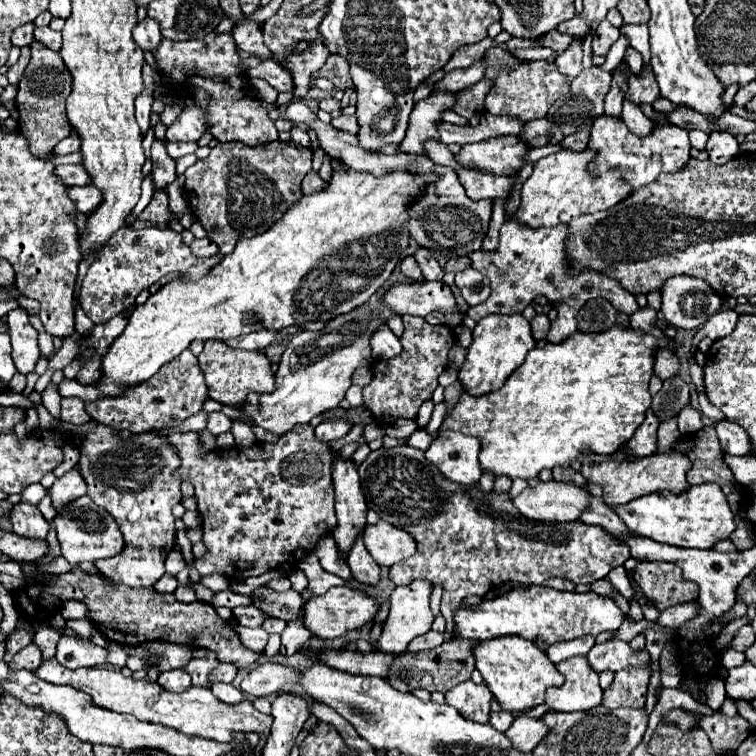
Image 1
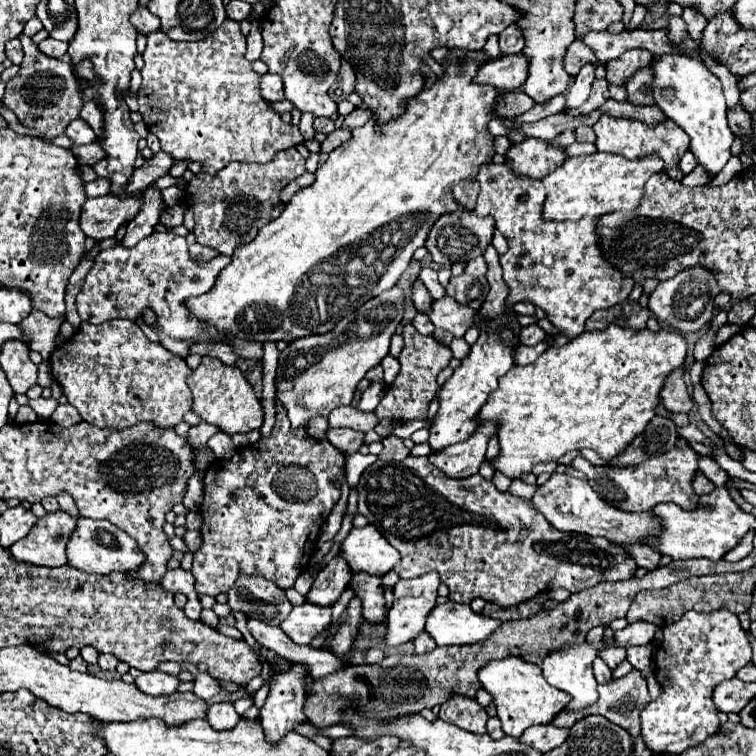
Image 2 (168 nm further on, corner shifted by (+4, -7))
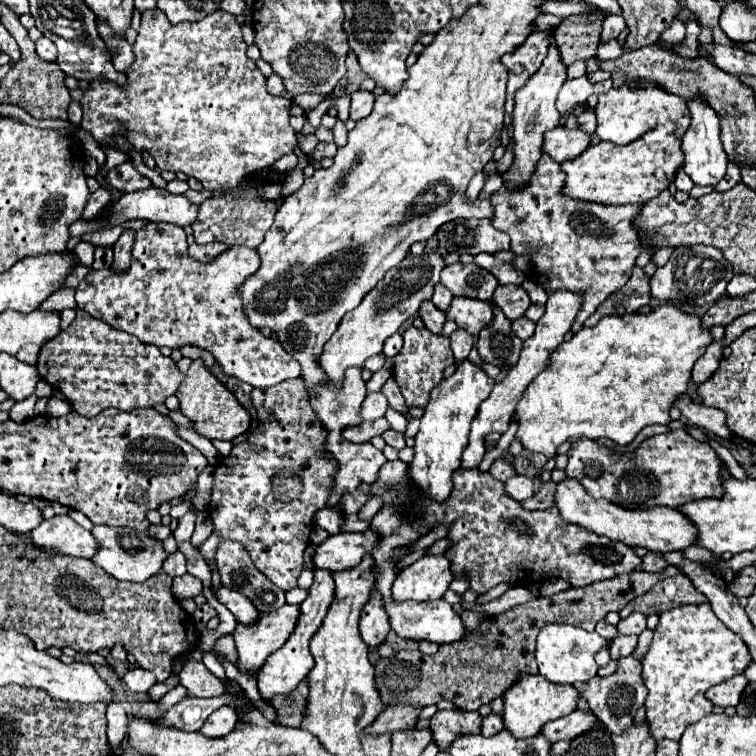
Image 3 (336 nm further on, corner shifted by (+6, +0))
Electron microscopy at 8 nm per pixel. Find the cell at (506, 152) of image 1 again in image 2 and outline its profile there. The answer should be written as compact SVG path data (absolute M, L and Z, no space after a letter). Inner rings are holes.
M529 138L523 144L511 146L505 156L505 164L509 164L517 174L525 174L531 178L545 178L565 160L565 148L553 146L551 142L539 138Z

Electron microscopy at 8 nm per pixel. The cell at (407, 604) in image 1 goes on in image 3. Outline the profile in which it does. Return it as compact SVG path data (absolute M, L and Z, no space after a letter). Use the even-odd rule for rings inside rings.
M425 555L399 573L393 583L393 599L397 603L409 599L439 599L447 591L451 579L449 561L443 555Z

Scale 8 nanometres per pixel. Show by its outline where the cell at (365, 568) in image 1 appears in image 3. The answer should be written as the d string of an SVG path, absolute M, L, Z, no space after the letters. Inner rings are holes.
M377 587L371 589L371 597L361 611L359 627L361 627L363 641L373 649L385 641L385 635L391 629L389 619L387 619L387 611L383 607L383 597L379 595Z

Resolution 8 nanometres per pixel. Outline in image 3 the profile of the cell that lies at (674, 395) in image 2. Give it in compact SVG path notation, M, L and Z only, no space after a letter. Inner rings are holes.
M687 393L679 395L673 405L681 411L683 417L689 419L691 425L703 427L703 429L707 429L707 431L711 431L711 433L715 433L715 435L719 435L719 437L723 437L727 441L733 437L731 431L725 425L723 411L707 407L707 405L697 405L697 403L693 403L693 399Z

